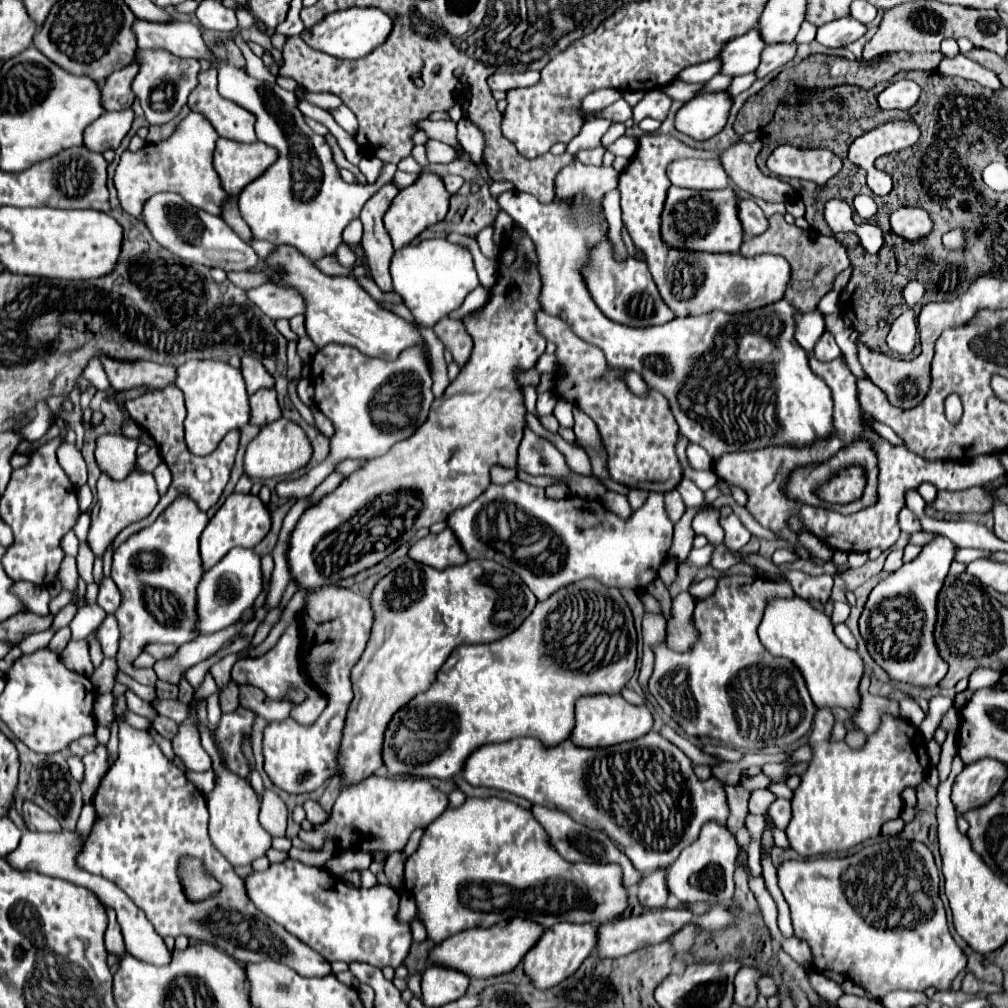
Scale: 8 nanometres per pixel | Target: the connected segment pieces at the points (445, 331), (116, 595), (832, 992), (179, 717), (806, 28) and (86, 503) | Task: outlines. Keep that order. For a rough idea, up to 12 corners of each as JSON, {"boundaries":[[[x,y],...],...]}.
{"boundaries":[[[440,319],[434,327],[454,363],[464,367],[472,337],[460,319]],[[110,577],[98,583],[98,605],[114,613],[120,591]],[[810,969],[808,979],[822,999],[836,1003],[842,997],[834,981]],[[180,699],[154,701],[154,709],[160,715],[170,717],[176,725],[182,725],[188,703]],[[802,23],[796,39],[810,43],[816,35],[816,27]],[[88,484],[76,494],[81,511],[86,512],[93,500]]]}

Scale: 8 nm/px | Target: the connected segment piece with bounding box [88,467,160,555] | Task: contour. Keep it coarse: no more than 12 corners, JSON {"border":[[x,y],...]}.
{"border":[[154,475],[98,479],[88,543],[104,555],[130,523],[150,515],[160,495]]}

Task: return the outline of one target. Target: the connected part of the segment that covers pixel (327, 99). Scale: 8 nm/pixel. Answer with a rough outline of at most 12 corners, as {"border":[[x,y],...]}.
{"border":[[306,91],[306,101],[327,111],[342,104],[330,93],[314,94]]}

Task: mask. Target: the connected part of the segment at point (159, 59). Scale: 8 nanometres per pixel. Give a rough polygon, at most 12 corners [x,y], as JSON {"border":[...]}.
{"border":[[136,49],[132,91],[150,123],[178,115],[198,59]]}

